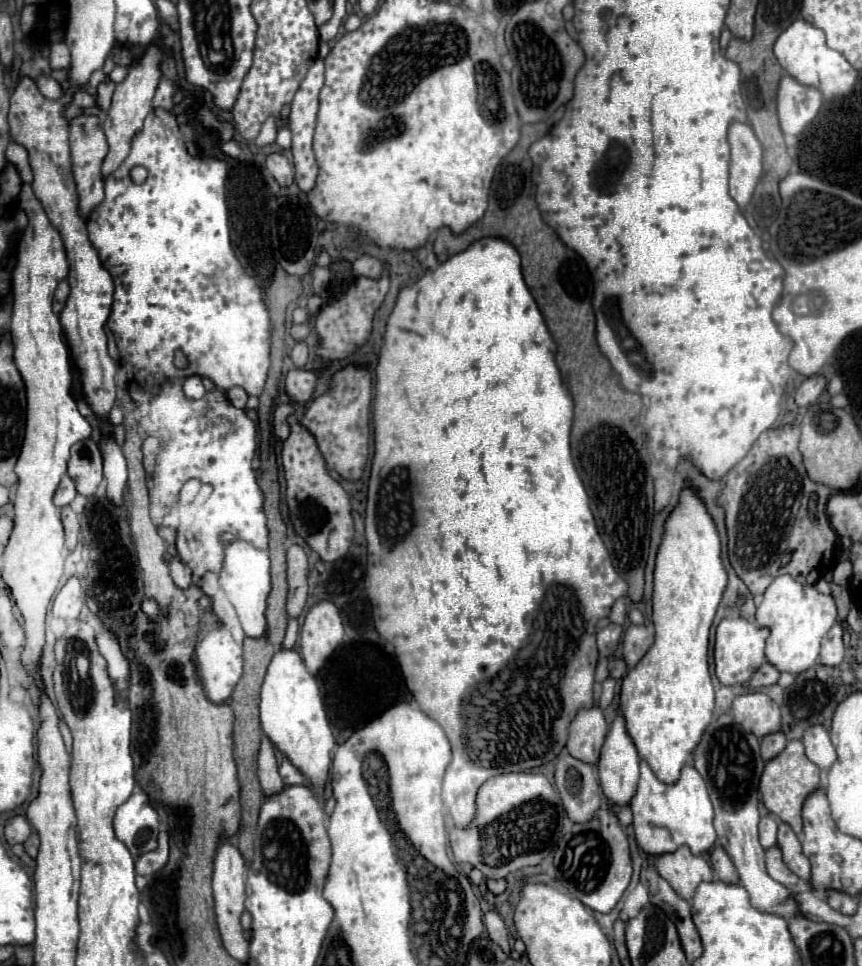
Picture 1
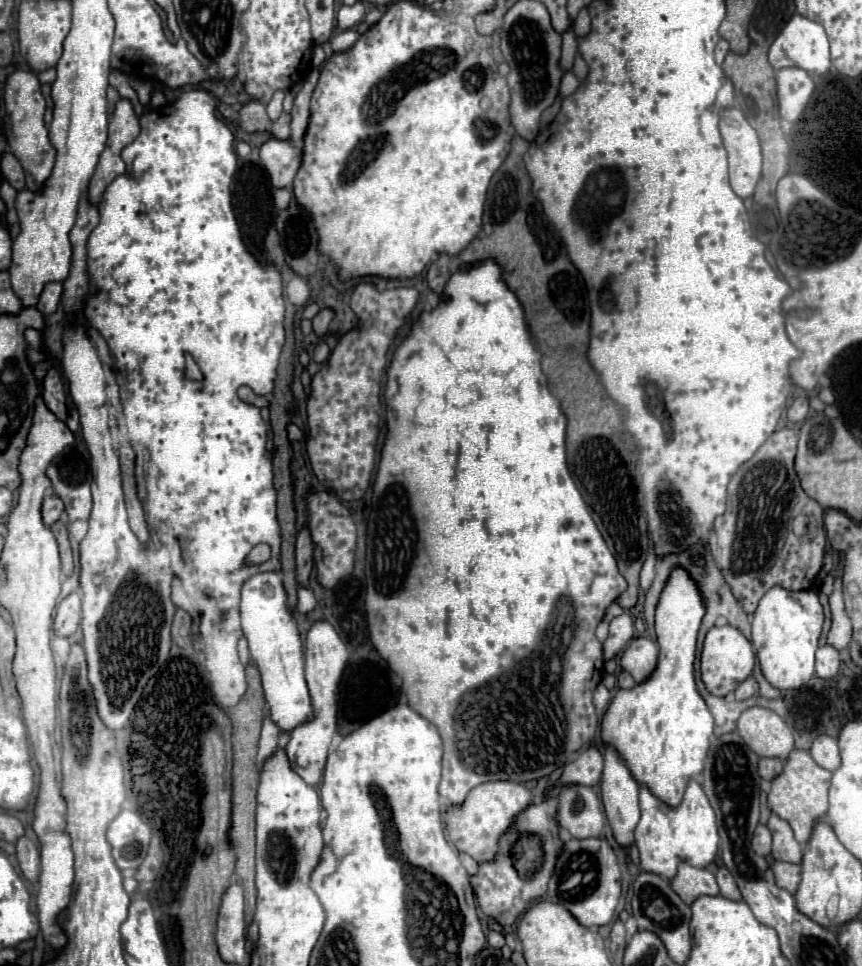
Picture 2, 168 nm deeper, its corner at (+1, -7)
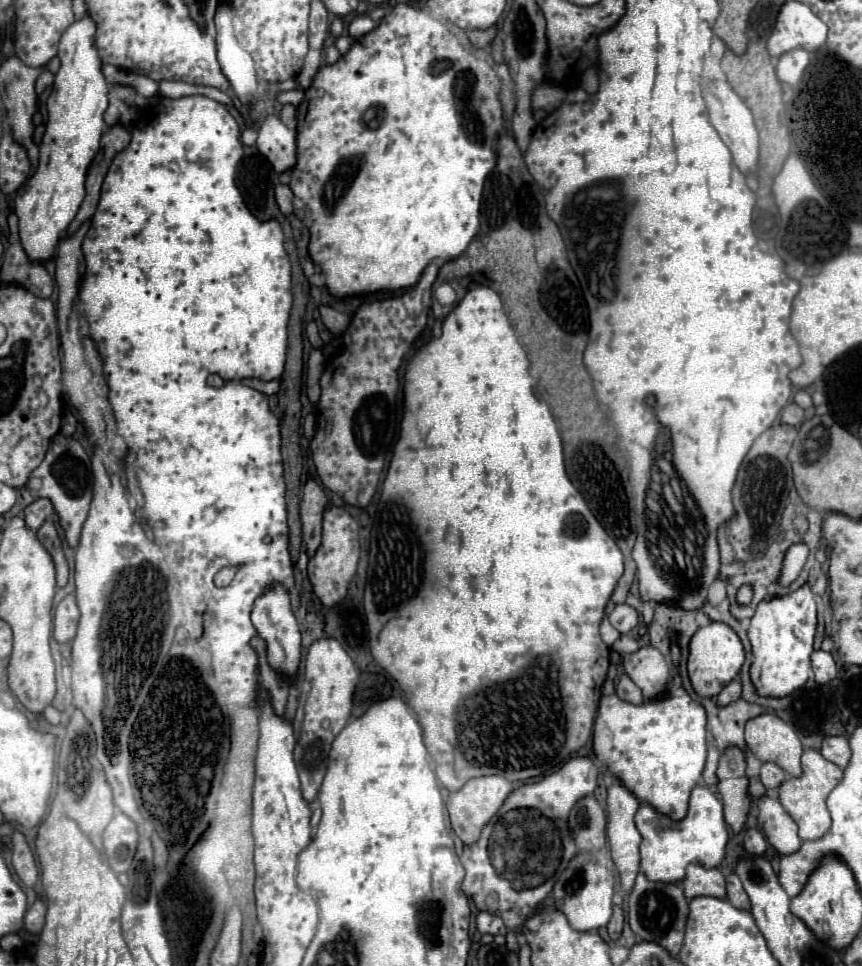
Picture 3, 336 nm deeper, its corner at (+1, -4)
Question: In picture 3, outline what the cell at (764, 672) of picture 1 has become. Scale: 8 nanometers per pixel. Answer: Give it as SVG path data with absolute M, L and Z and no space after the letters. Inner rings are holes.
M732 679L732 681L718 693L716 705L724 707L724 705L728 705L728 703L732 703L732 701L738 701L738 699L740 699L740 681L738 681L738 679Z

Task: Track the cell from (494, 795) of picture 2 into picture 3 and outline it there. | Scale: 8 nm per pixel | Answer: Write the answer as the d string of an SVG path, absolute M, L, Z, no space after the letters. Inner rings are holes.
M488 775L488 777L470 779L460 791L448 795L446 805L448 805L452 829L462 839L464 845L472 845L478 841L482 827L496 815L498 807L502 807L504 799L506 799L506 795L510 795L510 791L514 791L514 785L508 779L504 779L500 775Z

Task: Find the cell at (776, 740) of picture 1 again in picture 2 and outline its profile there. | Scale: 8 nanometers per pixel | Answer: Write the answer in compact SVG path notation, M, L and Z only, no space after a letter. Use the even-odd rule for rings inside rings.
M760 758L760 764L758 764L758 772L764 780L772 780L782 772L782 768L784 768L784 762L780 758Z

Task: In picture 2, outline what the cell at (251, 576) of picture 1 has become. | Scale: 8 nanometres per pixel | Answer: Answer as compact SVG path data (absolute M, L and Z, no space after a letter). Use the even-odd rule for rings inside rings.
M260 572L242 584L240 598L242 632L248 640L250 658L258 666L262 676L262 688L272 722L290 732L296 726L314 718L312 698L304 680L304 652L294 614L288 610L286 592L282 588L280 572Z

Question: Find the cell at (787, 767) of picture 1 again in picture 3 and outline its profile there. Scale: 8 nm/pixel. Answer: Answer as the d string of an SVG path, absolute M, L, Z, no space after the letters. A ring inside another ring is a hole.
M816 749L804 751L802 769L804 769L802 777L792 777L792 779L784 781L778 789L778 795L780 795L780 803L786 809L786 813L796 821L800 839L810 841L810 839L820 839L830 829L830 813L826 807L826 797L842 781L844 771L838 765L834 765L832 761L824 759L820 755L820 751L816 751Z

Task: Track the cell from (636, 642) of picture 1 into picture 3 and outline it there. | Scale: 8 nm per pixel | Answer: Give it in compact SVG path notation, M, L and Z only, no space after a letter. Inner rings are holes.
M650 645L624 655L624 671L642 689L646 701L658 699L670 687L670 663Z

